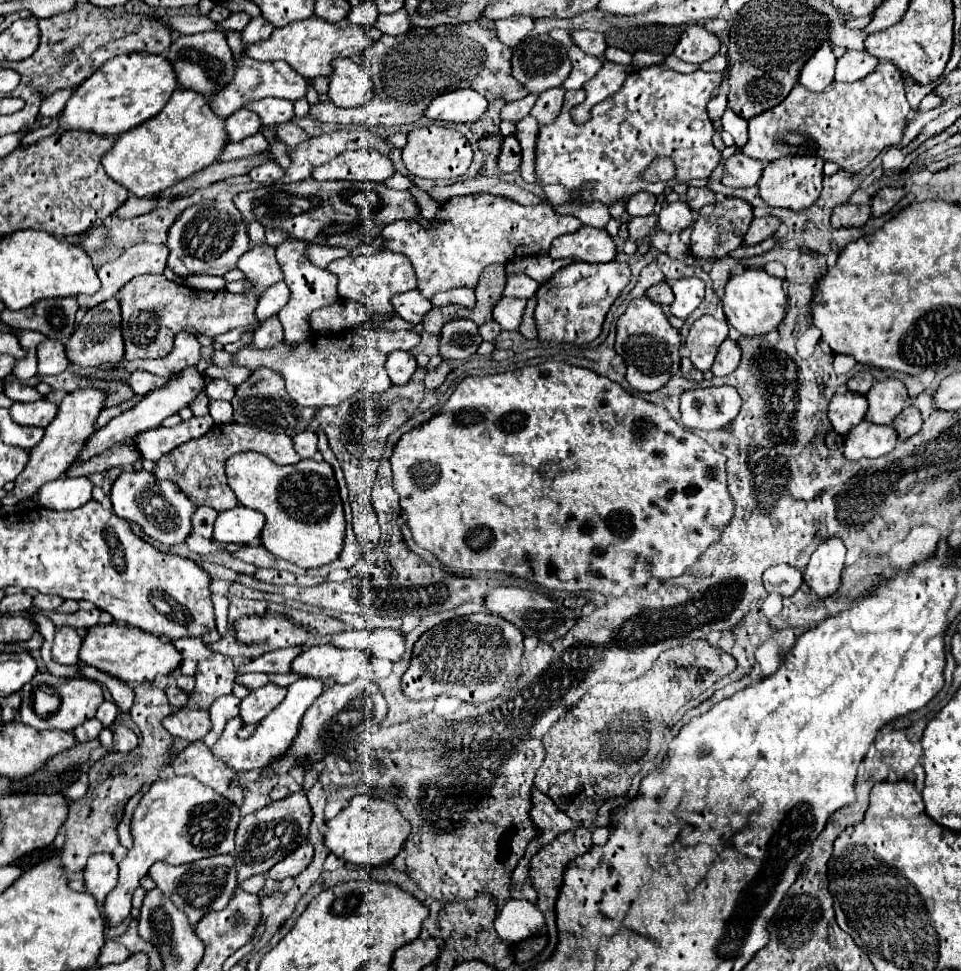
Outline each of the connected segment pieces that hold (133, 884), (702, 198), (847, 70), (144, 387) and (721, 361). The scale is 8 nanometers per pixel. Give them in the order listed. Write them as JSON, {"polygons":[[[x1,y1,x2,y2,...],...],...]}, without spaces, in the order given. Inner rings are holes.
{"polygons":[[[182,775,154,781,132,815,130,833,134,837,134,847,120,861,118,885,108,893,104,901,108,927,116,927,130,915,132,893,138,887,140,879,148,873,152,863,156,863,158,859,168,863,192,863,194,859,232,853,238,823,240,807,218,795,208,785,198,783,196,777]],[[690,187,688,193,686,193,686,203,690,205,692,211,700,211,704,205,710,205,714,203,714,193,708,189,708,187,702,187,702,189,694,189]],[[846,51,836,65,836,81,850,83,866,77,876,69,880,61,876,57,870,57,868,51]],[[148,371,132,373,132,391,138,395,146,395,146,391,154,391,154,387,162,387,162,383,166,383,166,381]],[[724,339,722,345,718,347,718,353,716,353,716,359,714,359,714,365,712,365,712,373,716,377,722,377,722,375,728,375,732,373,740,363,740,347,734,339]]]}

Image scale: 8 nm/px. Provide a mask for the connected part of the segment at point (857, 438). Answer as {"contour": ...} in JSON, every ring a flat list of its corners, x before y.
{"contour":[[862,421,848,431,842,445,842,455,848,461,858,461,862,457,882,457,896,445,896,431,890,425,878,427]]}

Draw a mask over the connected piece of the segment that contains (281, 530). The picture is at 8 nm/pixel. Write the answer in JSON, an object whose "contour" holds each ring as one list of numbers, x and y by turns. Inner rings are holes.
{"contour":[[238,453,226,461,226,475,238,501,266,517,260,543,272,555,304,569,338,559,344,547,346,521,334,471,326,461,276,465,260,453]]}

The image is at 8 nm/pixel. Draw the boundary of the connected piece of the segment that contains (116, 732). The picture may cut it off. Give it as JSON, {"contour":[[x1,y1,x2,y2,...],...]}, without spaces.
{"contour":[[116,721,116,723,110,725,110,731,114,735,114,745,116,745,116,749,120,753,128,753,128,751,132,751,138,745,136,733,132,729,128,729,126,725,122,725,122,723]]}

